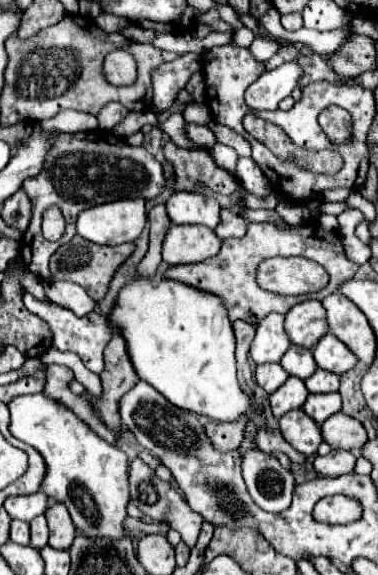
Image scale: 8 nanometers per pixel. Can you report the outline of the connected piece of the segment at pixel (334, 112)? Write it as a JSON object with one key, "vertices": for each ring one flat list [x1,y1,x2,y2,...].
{"vertices":[[335,105,323,110,319,115,319,125,335,145,347,143,353,131,353,119,349,117,349,111]]}

